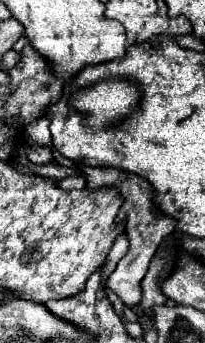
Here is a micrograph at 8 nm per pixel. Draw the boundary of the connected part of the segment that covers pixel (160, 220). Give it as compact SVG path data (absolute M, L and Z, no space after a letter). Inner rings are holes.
M77 163L77 169L85 175L85 187L89 191L95 189L115 189L121 197L123 197L123 209L127 215L127 237L129 237L129 251L127 255L117 263L117 269L111 273L111 277L107 279L109 289L123 299L123 303L127 307L137 307L141 303L141 279L145 277L147 269L149 269L149 261L155 255L155 251L169 239L171 231L175 231L175 219L163 215L163 213L155 213L153 207L153 191L151 185L145 183L141 177L127 173L127 171L117 171L113 167L89 167L85 163ZM125 283L139 283L139 285L125 285Z

